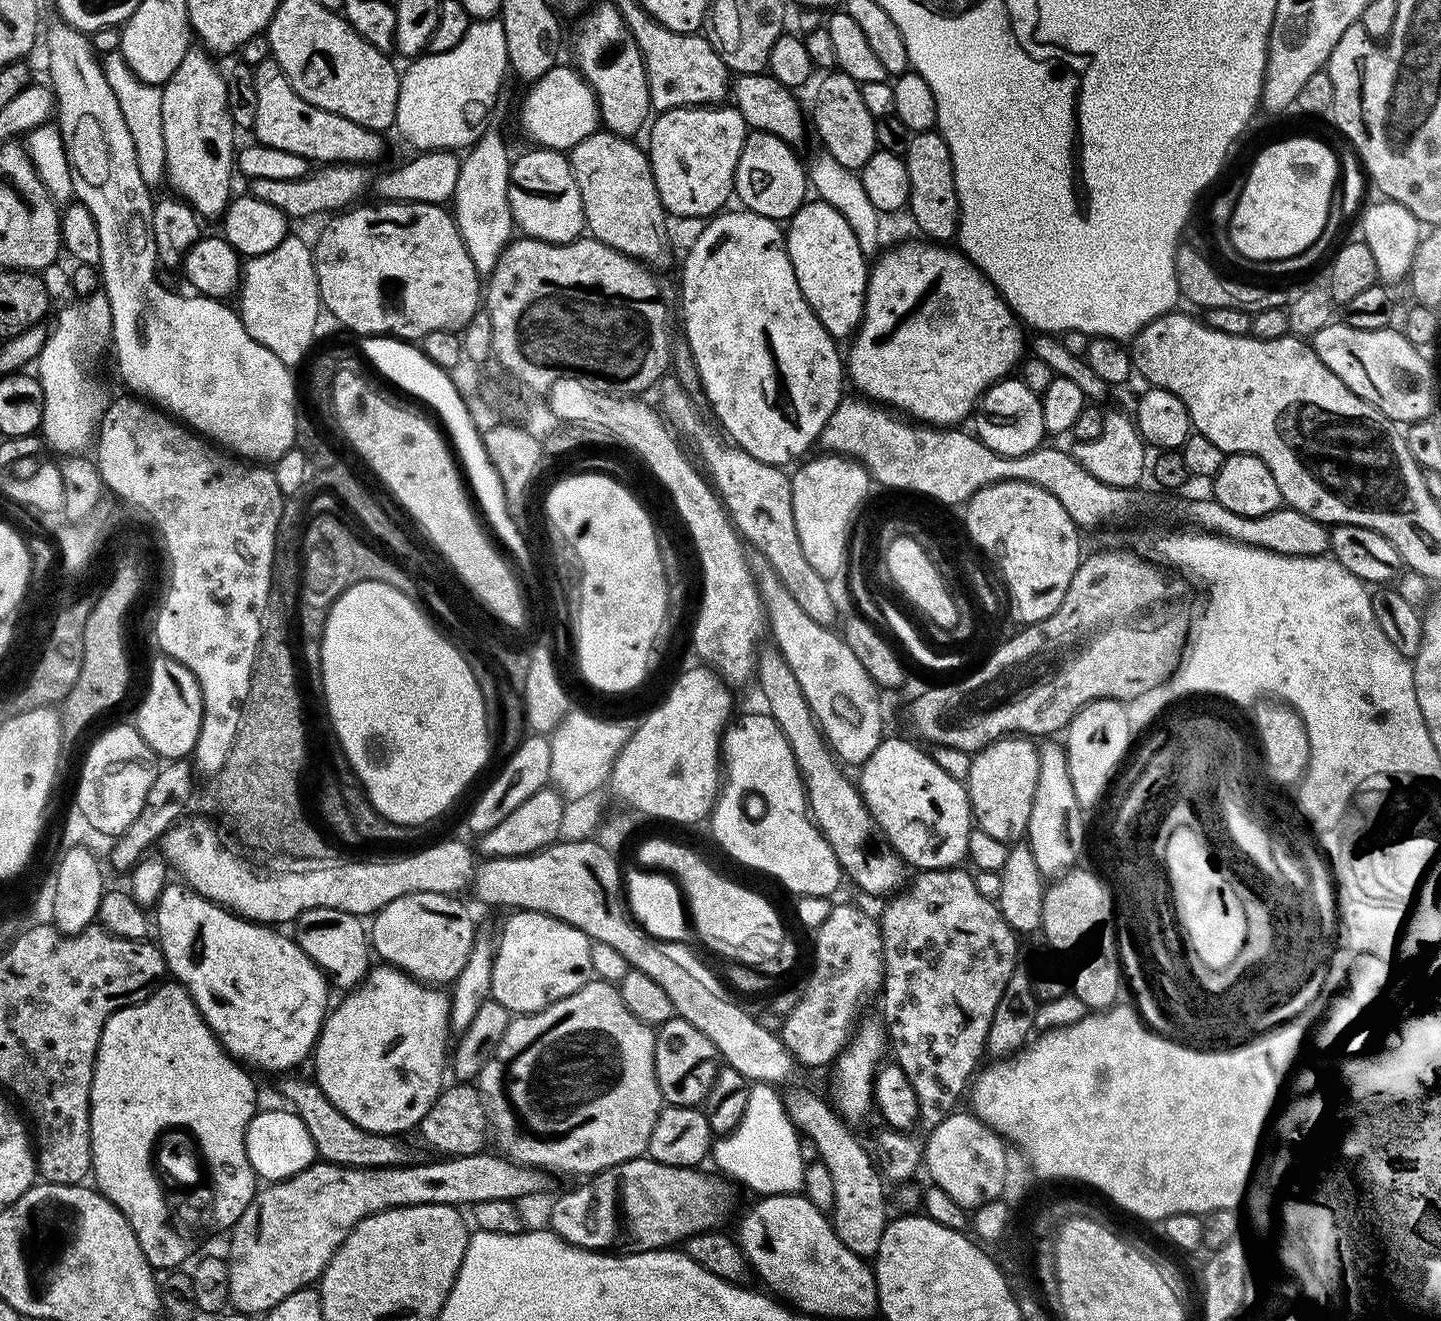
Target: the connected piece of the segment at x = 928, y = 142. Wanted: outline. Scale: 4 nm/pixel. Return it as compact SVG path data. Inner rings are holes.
M939 131L917 132L909 135L908 145L902 153L906 174L910 174L908 208L921 228L923 235L932 242L948 242L960 230L960 203L954 186L952 155Z

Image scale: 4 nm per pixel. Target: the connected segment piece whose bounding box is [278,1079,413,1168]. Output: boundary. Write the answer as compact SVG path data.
M311 1079L284 1080L278 1084L285 1101L293 1112L300 1116L310 1130L310 1138L314 1140L317 1157L326 1164L340 1164L344 1168L398 1168L413 1159L412 1148L407 1139L394 1136L378 1136L373 1132L362 1130L346 1118L322 1094L322 1090Z

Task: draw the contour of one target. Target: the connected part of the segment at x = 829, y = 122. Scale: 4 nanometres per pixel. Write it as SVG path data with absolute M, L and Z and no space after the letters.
M836 70L816 88L816 105L812 108L812 120L820 135L822 148L833 155L844 167L859 170L878 151L876 142L877 117L866 110L862 102L860 85L846 73Z

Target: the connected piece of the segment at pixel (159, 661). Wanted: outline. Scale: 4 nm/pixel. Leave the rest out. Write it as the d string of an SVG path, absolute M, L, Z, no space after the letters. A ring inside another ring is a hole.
M166 655L156 656L150 666L148 686L136 712L134 727L153 755L168 762L176 762L191 755L196 746L204 717L204 699L201 687L188 667Z

